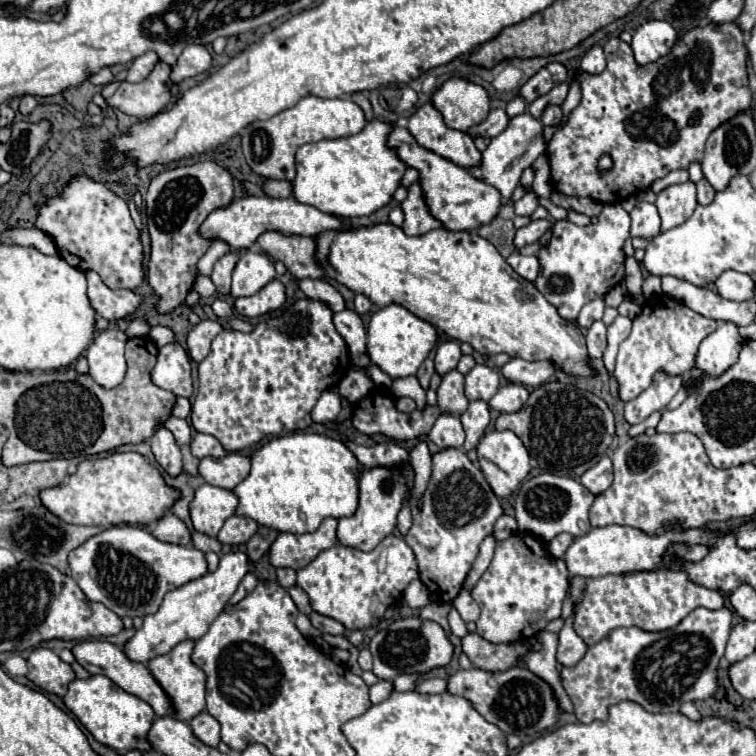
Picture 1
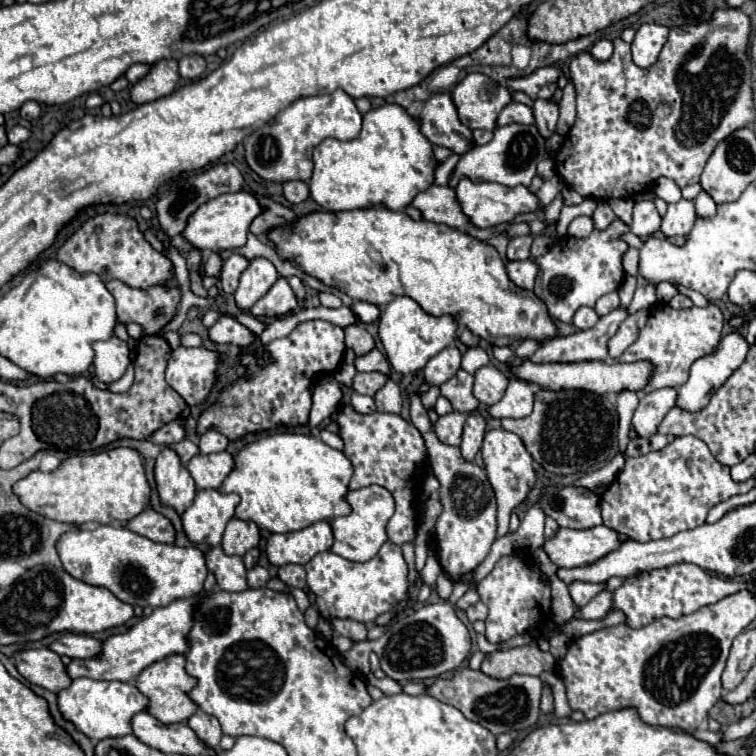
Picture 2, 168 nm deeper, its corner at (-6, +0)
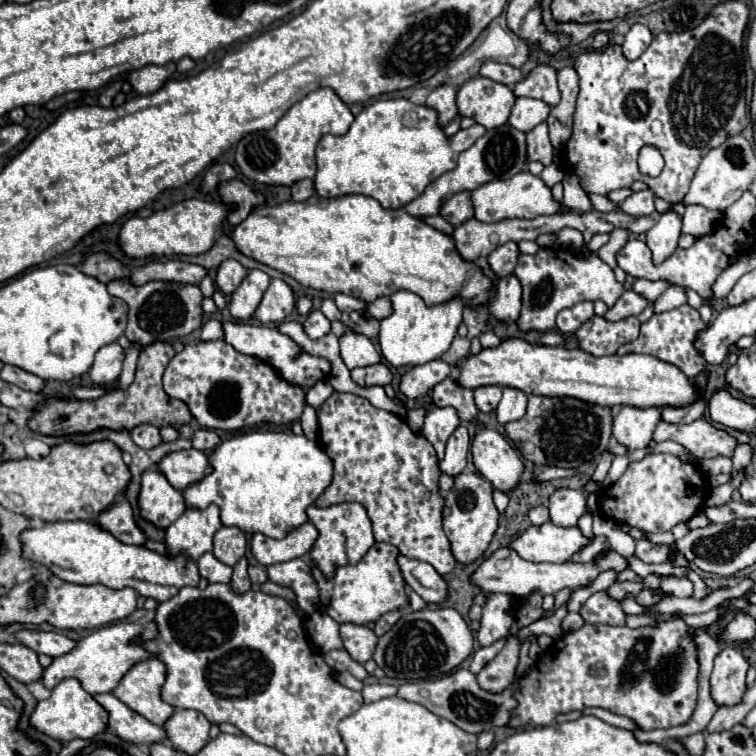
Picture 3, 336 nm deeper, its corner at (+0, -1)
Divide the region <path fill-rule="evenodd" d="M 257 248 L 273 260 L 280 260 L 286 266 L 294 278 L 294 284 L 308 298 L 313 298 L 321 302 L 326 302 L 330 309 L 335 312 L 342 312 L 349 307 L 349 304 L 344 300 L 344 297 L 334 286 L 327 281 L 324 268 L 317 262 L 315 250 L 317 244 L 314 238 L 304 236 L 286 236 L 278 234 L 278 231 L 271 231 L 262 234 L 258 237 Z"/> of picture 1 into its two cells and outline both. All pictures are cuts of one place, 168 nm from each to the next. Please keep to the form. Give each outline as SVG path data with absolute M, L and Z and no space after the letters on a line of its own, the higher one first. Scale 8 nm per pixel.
M271 231L258 237L257 248L273 260L280 260L295 279L325 279L325 271L317 262L314 238L286 236Z
M295 279L296 287L308 298L326 302L330 309L335 312L342 312L349 307L344 297L334 286L325 279Z

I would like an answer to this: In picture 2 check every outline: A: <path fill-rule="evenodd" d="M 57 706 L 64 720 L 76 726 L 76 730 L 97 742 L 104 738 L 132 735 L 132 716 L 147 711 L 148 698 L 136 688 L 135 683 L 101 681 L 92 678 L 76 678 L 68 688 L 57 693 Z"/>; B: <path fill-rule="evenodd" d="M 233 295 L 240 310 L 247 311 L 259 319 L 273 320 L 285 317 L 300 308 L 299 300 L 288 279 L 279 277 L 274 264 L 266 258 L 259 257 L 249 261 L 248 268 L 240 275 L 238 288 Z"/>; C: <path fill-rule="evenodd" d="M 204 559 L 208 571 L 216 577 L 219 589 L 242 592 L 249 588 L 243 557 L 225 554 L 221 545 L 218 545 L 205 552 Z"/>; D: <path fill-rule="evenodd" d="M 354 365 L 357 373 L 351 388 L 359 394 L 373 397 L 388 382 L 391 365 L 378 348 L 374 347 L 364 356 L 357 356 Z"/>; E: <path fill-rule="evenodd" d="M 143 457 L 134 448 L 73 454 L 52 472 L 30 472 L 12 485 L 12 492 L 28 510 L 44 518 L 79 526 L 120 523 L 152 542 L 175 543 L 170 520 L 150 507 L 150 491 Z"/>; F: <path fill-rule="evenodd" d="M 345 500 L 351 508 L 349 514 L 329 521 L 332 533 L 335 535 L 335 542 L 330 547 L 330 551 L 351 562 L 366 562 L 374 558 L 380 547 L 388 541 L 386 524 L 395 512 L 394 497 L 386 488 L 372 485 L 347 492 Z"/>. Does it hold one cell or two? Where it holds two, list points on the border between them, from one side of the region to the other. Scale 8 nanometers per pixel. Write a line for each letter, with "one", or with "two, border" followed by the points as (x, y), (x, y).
A: one
B: two, border (278, 276), (264, 294), (249, 311)
C: one
D: two, border (357, 372), (375, 370), (388, 375)
E: two, border (149, 507), (144, 507), (125, 525)
F: one

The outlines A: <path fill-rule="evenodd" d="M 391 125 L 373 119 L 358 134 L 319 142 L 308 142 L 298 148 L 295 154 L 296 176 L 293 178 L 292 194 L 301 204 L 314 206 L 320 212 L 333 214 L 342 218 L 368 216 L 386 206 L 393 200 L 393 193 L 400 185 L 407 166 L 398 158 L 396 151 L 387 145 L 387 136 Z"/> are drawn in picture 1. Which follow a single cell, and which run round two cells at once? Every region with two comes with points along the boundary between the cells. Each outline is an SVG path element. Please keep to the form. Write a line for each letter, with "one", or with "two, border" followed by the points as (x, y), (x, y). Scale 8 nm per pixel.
A: one

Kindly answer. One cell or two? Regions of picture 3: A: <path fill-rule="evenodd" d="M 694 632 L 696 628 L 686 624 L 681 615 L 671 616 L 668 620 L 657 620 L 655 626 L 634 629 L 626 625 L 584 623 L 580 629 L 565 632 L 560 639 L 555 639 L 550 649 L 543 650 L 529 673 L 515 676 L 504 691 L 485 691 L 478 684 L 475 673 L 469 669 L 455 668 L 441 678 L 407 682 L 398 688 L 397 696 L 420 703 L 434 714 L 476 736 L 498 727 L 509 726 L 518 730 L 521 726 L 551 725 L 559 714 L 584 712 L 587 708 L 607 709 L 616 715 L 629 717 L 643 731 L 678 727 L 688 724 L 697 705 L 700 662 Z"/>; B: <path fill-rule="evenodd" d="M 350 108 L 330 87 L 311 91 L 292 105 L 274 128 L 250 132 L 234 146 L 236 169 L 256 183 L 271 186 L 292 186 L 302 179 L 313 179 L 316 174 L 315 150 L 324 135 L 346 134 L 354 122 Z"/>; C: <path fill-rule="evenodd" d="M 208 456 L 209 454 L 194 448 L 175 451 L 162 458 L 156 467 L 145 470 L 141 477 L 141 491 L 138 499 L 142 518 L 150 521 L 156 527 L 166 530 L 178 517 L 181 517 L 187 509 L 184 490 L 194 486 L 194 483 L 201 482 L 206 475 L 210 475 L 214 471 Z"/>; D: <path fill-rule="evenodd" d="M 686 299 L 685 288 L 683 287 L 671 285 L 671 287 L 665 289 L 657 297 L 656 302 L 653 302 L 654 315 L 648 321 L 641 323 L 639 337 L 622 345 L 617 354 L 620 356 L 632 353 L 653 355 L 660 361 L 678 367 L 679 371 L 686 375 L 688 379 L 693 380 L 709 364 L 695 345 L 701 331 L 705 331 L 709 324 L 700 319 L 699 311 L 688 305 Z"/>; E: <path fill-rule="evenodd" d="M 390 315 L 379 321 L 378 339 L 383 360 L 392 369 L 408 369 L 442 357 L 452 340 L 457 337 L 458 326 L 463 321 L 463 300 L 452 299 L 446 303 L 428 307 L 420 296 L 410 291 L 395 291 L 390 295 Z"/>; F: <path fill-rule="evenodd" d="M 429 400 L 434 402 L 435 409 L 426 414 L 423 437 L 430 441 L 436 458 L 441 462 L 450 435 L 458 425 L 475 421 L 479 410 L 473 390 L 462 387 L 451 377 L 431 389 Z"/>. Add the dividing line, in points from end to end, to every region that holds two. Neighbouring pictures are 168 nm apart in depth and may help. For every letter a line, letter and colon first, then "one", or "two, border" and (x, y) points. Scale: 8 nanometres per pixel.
A: two, border (521, 676), (520, 690), (516, 694), (517, 706), (509, 725)
B: one
C: two, border (156, 466), (175, 488), (183, 491)
D: two, border (686, 304), (670, 309), (655, 313)
E: one
F: two, border (435, 406), (451, 406), (462, 422)

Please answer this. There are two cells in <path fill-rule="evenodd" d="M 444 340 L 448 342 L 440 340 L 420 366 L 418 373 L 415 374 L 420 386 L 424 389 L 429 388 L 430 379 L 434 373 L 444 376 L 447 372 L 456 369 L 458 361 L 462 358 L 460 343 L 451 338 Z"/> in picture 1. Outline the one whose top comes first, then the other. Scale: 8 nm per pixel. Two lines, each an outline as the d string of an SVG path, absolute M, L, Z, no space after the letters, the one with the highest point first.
M444 339L448 342L438 342L435 350L435 373L444 376L447 372L456 369L458 361L462 358L463 353L460 350L460 343L455 339Z
M436 346L426 357L426 360L424 360L424 363L420 366L418 373L415 374L420 386L424 389L429 388L431 376L435 373L435 350L437 350Z

